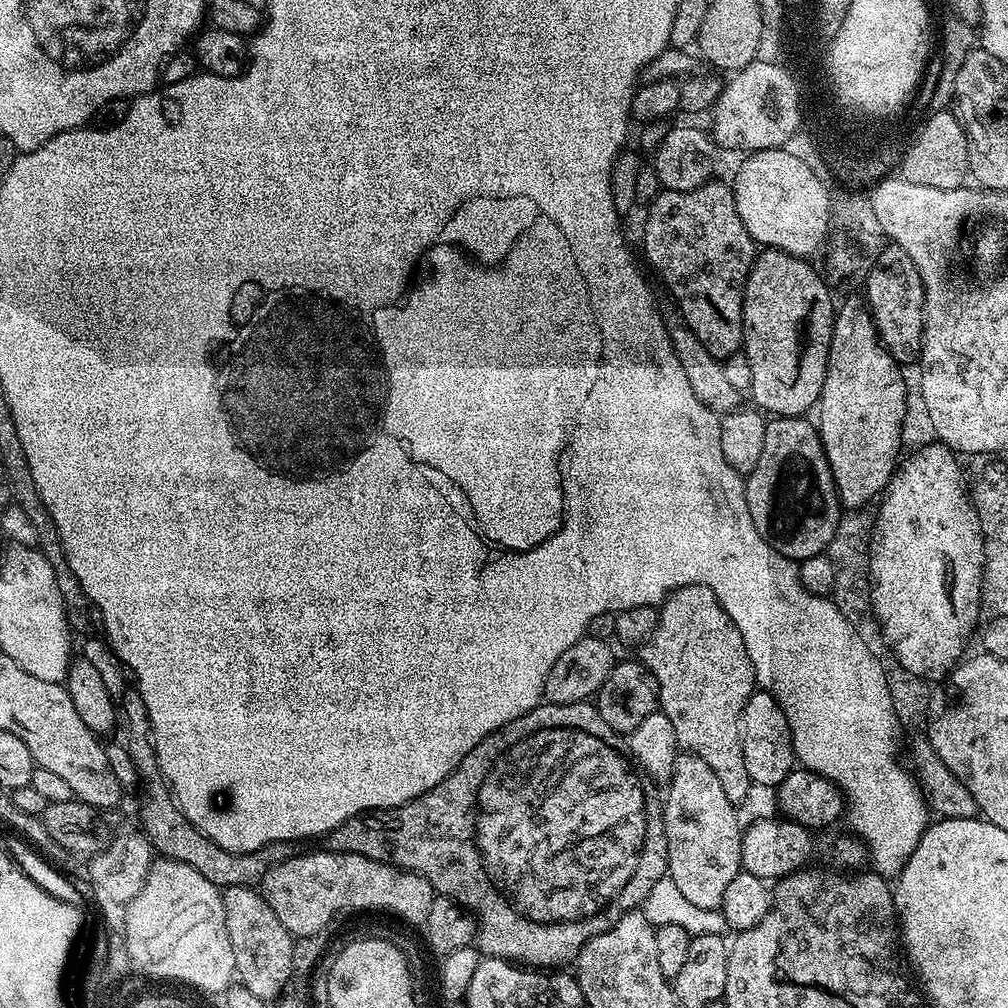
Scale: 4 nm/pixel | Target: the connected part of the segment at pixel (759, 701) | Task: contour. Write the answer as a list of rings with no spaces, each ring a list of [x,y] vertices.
[[[753,691],[740,715],[740,741],[746,774],[753,784],[776,788],[794,770],[792,735],[782,706],[766,691]]]

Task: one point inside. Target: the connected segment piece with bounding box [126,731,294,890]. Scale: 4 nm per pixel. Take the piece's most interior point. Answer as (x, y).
(168, 831)

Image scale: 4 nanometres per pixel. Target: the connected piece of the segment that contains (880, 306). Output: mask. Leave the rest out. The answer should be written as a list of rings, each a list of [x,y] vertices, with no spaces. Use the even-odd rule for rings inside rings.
[[[887,246],[875,257],[866,281],[866,303],[876,323],[876,331],[884,348],[897,364],[915,365],[920,359],[920,344],[924,340],[924,287],[914,262],[901,248]]]

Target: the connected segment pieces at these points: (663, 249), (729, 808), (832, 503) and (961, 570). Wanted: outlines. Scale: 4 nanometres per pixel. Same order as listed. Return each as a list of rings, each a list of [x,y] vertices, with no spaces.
[[[713,178],[707,184],[685,192],[661,190],[647,205],[642,231],[644,252],[653,270],[660,272],[665,286],[680,303],[678,312],[683,323],[691,328],[711,356],[723,362],[741,351],[744,343],[744,284],[756,261],[758,245],[746,226],[742,226],[731,187],[727,183],[719,184],[718,180]]]
[[[691,754],[678,756],[674,762],[673,774],[667,780],[666,789],[668,797],[664,800],[662,815],[667,840],[668,878],[694,906],[718,910],[727,886],[742,870],[740,864],[743,831],[737,805],[732,804],[730,798],[726,798],[726,790],[722,790],[722,782],[718,782],[714,770],[710,770],[710,766],[702,762],[702,758]]]
[[[781,416],[768,420],[766,439],[762,445],[762,458],[758,458],[758,466],[754,466],[754,470],[747,473],[744,489],[746,506],[750,506],[750,518],[754,518],[758,534],[787,560],[799,562],[819,556],[835,541],[838,520],[842,518],[842,505],[834,486],[832,471],[826,462],[820,432],[811,419]]]
[[[931,443],[918,449],[908,461],[905,459],[888,483],[875,509],[880,520],[874,525],[876,548],[872,548],[872,572],[876,575],[875,608],[880,608],[884,632],[888,632],[888,640],[892,640],[896,652],[900,652],[899,667],[909,677],[919,677],[925,682],[940,680],[943,676],[945,679],[961,663],[964,647],[976,623],[977,628],[981,623],[981,584],[985,561],[980,549],[979,528],[975,525],[977,518],[964,501],[962,478],[956,470],[957,461],[950,454],[948,445]]]

